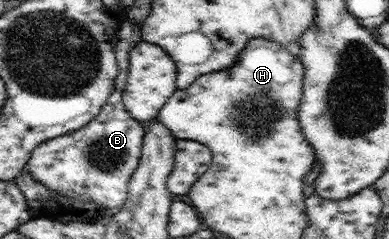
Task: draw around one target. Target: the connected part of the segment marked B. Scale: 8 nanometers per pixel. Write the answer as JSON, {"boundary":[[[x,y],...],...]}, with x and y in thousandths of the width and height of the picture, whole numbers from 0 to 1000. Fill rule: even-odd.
{"boundary":[[[334,75],[319,88],[296,188],[303,314],[293,331],[293,381],[257,469],[216,536],[93,611],[67,690],[67,715],[123,795],[188,833],[221,824],[280,895],[314,870],[324,845],[329,766],[355,699],[373,565],[365,519],[339,494],[314,418],[332,305],[334,213],[339,188],[365,163],[362,109],[339,96]]]}

